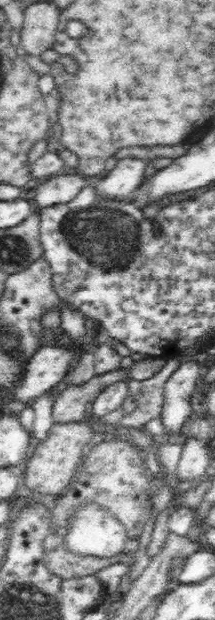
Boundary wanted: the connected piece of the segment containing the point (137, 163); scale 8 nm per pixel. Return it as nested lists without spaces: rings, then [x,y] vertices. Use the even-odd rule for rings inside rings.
[[[126,157],[118,159],[111,171],[99,177],[99,191],[110,195],[111,199],[125,199],[134,195],[140,185],[146,180],[146,159]]]

